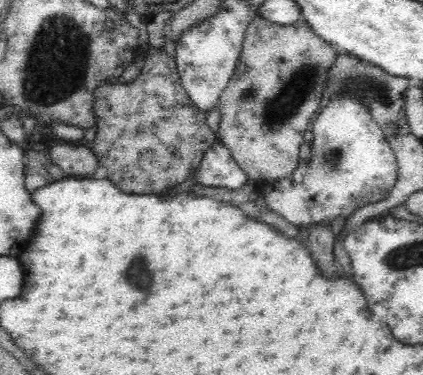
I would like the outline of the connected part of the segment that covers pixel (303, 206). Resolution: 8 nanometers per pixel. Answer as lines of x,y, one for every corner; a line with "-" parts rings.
347,91
336,92
330,96
328,106
315,116
311,129
314,134
314,144
312,144
310,164
306,166
304,162
299,162
291,177
270,181
272,190
278,190
282,194
260,192
259,194
264,196
266,207
283,216
290,224
310,226
320,220
332,221
336,216
344,216
346,219
357,208
381,202
388,196
399,178
396,157
384,133
376,125
370,111
363,106
357,94

